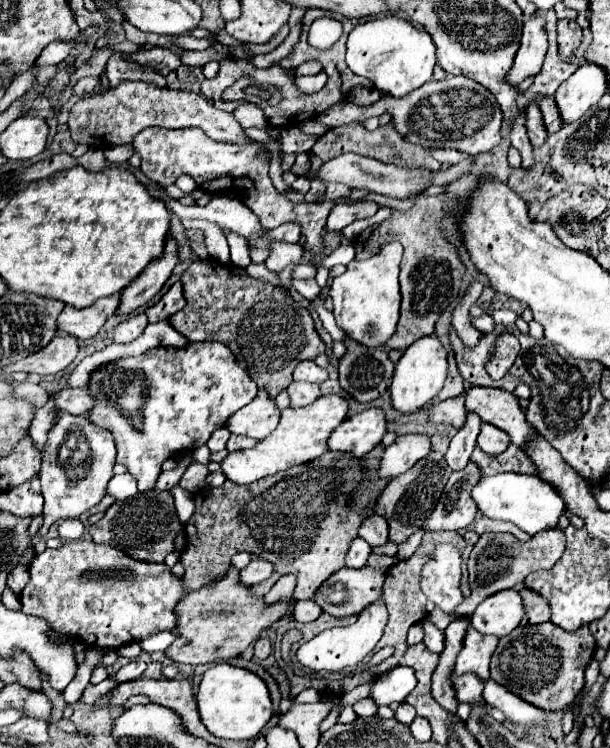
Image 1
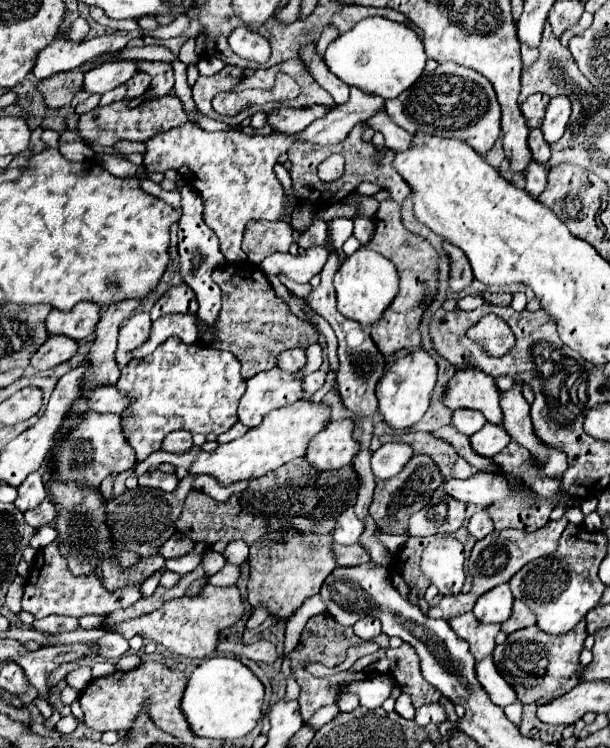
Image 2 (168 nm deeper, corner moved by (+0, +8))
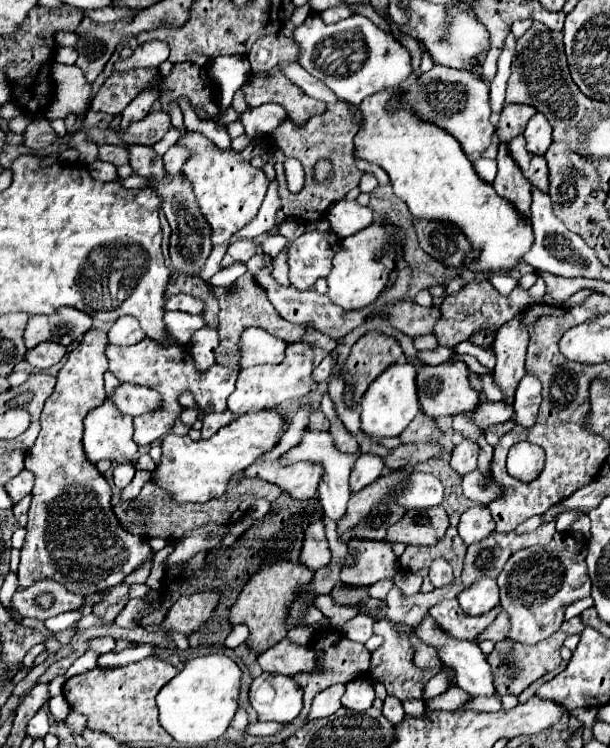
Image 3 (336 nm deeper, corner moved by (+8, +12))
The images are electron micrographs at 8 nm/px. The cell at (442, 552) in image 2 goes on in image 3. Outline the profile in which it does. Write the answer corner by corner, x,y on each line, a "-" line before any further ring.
435,558
431,562
431,568
429,568
429,578
431,578
435,588
443,588
443,586
451,584
453,582
453,570
451,570
449,562
443,558

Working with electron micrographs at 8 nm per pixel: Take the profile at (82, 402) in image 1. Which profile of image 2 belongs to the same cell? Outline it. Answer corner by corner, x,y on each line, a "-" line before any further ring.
117,386
97,388
89,394
89,408
95,412
113,412
123,414
131,406
131,400
119,392

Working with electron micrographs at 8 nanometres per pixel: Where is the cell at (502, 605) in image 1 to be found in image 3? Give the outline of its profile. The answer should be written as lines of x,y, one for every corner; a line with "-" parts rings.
487,578
487,580
477,580
471,588
459,594
459,604
465,614
485,614
491,608
499,604
499,586
497,580

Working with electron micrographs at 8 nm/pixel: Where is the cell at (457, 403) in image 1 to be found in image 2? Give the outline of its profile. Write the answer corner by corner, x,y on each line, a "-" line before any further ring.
457,410
457,412
453,412
453,426
459,432
463,432
465,436
473,436
485,424
487,424
487,420
481,412
475,412
475,410

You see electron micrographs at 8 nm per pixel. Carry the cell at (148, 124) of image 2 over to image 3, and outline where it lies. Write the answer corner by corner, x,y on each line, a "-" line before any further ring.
157,110
157,112
149,112
143,120
133,122
129,128
117,128
115,132
125,144
153,146
167,134
169,128
171,128
169,114
163,110

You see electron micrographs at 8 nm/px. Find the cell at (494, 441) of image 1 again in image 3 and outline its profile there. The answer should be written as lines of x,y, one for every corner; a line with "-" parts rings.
463,438
463,442
453,448
449,464
461,476
463,472
471,472
477,468
477,454
479,454
479,444
471,438

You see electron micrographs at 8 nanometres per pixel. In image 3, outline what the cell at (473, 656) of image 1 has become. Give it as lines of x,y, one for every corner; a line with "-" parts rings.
443,600
435,604
429,612
437,624
441,624
453,638
457,640
469,640
475,642
477,636
495,620
499,614
499,608
493,608
487,614
481,616
469,616
461,610
457,600

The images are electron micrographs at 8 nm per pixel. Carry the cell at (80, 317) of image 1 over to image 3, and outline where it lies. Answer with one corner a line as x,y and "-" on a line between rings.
59,308
49,316
39,314
31,316
25,328
25,344
27,348
35,348
39,342
53,340
69,346
75,340
81,340
83,334
91,328
91,316
77,308

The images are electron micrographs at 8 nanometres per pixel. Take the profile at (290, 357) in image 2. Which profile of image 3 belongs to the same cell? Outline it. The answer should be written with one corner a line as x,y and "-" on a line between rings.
247,328
241,336
241,366
281,364
285,358
287,342
263,332
261,328

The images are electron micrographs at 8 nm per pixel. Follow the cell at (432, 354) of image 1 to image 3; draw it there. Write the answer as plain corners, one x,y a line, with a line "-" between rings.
395,362
391,368
385,368
381,376
367,388
367,392
361,398
361,428
375,440
383,436
397,436
401,434
407,424
415,418
415,414
421,410
419,398
417,398
417,386
415,386
417,368
407,362

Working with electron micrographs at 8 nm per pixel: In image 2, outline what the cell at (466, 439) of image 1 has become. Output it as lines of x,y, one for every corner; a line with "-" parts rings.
457,458
457,462
453,464
453,476
455,478
471,478
471,476
475,476
477,474
477,470
471,466
471,464
467,464
463,458

